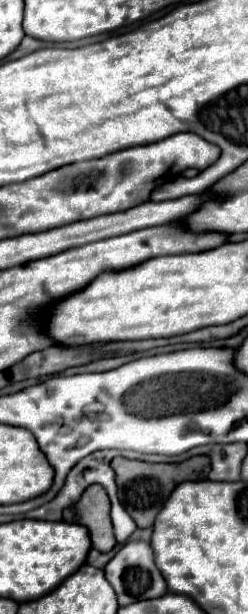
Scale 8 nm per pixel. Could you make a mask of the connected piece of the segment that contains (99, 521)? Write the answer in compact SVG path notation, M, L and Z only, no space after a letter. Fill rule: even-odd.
M89 486L79 502L71 506L73 522L81 522L91 534L91 544L99 552L109 552L117 542L113 536L113 526L109 518L109 498L103 486Z

